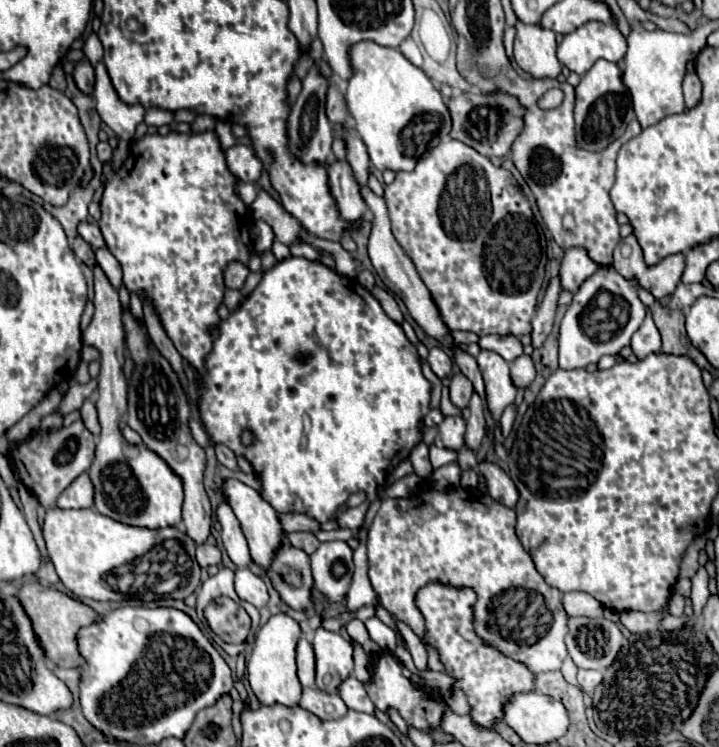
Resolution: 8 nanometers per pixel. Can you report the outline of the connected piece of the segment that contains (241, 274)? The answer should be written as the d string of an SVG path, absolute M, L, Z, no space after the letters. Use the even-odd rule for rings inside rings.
M232 263L232 265L228 265L228 269L226 269L226 273L224 273L226 287L228 287L228 289L242 289L248 275L250 275L250 271L248 271L246 265L242 265L242 263Z

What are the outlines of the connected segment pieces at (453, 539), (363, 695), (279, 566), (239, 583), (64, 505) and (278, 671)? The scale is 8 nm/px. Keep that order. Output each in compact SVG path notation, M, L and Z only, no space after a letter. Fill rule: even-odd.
M462 487L450 493L422 489L408 499L382 499L368 531L368 577L378 595L378 603L396 619L410 625L418 637L424 635L424 619L414 605L414 593L428 581L448 581L476 589L476 633L484 641L492 641L502 653L508 653L508 657L516 657L516 661L524 661L534 673L542 673L560 669L568 655L564 645L568 615L562 607L562 593L538 575L532 557L516 535L516 513L492 501L486 493Z
M348 677L346 681L342 681L342 685L340 685L340 697L348 705L348 709L362 711L362 713L368 713L368 715L374 715L374 711L376 711L376 707L372 705L372 701L370 701L364 685L360 681L356 681L354 677Z
M286 543L284 549L276 553L276 561L272 561L268 579L290 607L294 609L312 607L312 599L308 597L312 589L312 573L308 565L308 555L304 551Z
M236 569L234 587L242 601L248 601L258 609L268 603L268 587L266 587L264 579L258 577L256 573L252 573L250 569Z
M82 473L68 485L68 489L58 497L60 509L92 509L94 507L94 485L88 473Z
M278 613L270 617L270 621L258 631L256 635L256 645L250 655L250 661L246 665L248 669L248 681L258 697L260 705L272 707L272 705L284 705L284 707L296 707L302 697L302 687L296 677L296 641L300 637L300 627L298 623L284 615Z

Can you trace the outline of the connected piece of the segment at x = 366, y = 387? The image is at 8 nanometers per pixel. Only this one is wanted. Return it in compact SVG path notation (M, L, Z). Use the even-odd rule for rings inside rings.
M288 257L280 263L276 263L272 269L264 271L262 281L248 295L248 299L242 303L242 307L236 309L234 313L230 313L230 319L220 323L220 337L214 341L212 353L206 359L204 387L198 389L198 395L200 395L198 407L200 407L200 413L202 413L206 433L212 437L212 441L224 443L226 447L230 447L234 451L234 455L250 461L250 465L252 465L252 469L254 469L254 473L256 473L256 477L262 485L262 489L260 489L262 499L268 501L278 513L302 513L302 515L310 515L316 521L324 523L338 513L338 509L348 501L350 495L364 493L366 501L362 501L358 507L350 507L342 515L338 515L340 527L350 529L350 531L358 531L364 523L364 517L366 517L370 503L376 499L376 489L384 483L384 479L392 473L392 469L410 455L412 447L422 439L416 425L430 411L430 407L428 407L430 391L432 391L432 385L422 375L416 347L410 345L402 327L398 323L394 323L384 313L384 309L370 295L370 291L364 289L364 297L362 297L358 293L354 279L338 275L336 271L322 265L320 261L310 261L310 259L304 259L304 257ZM242 429L252 429L256 433L256 445L244 447L240 443L240 431Z

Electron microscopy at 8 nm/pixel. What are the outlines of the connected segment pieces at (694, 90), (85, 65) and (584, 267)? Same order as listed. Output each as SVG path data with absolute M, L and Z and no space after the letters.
M688 73L684 79L684 99L686 99L688 109L692 109L698 103L700 89L702 89L702 85L700 85L700 79L696 77L696 73Z
M84 59L84 61L80 61L78 65L74 66L74 81L76 81L78 89L84 95L92 95L94 93L96 77L94 77L94 67L90 65L88 59Z
M568 249L560 265L560 283L568 293L576 293L580 285L598 271L598 265L584 253L584 249Z

